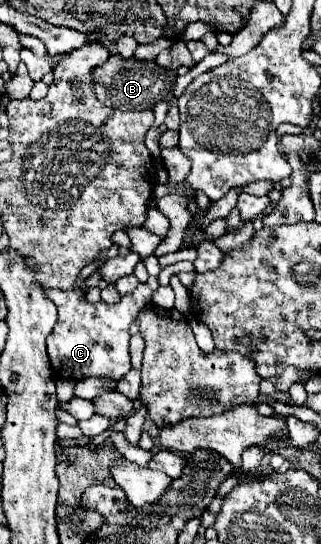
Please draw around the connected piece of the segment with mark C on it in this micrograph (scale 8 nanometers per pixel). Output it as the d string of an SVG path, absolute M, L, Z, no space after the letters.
M149 278L145 284L139 284L131 296L121 296L119 304L91 304L81 292L65 292L59 288L45 290L45 294L57 306L59 312L59 320L47 336L47 352L55 374L73 380L81 380L87 376L107 376L121 380L131 370L129 324L137 318L139 310L151 300L157 288L157 278Z

